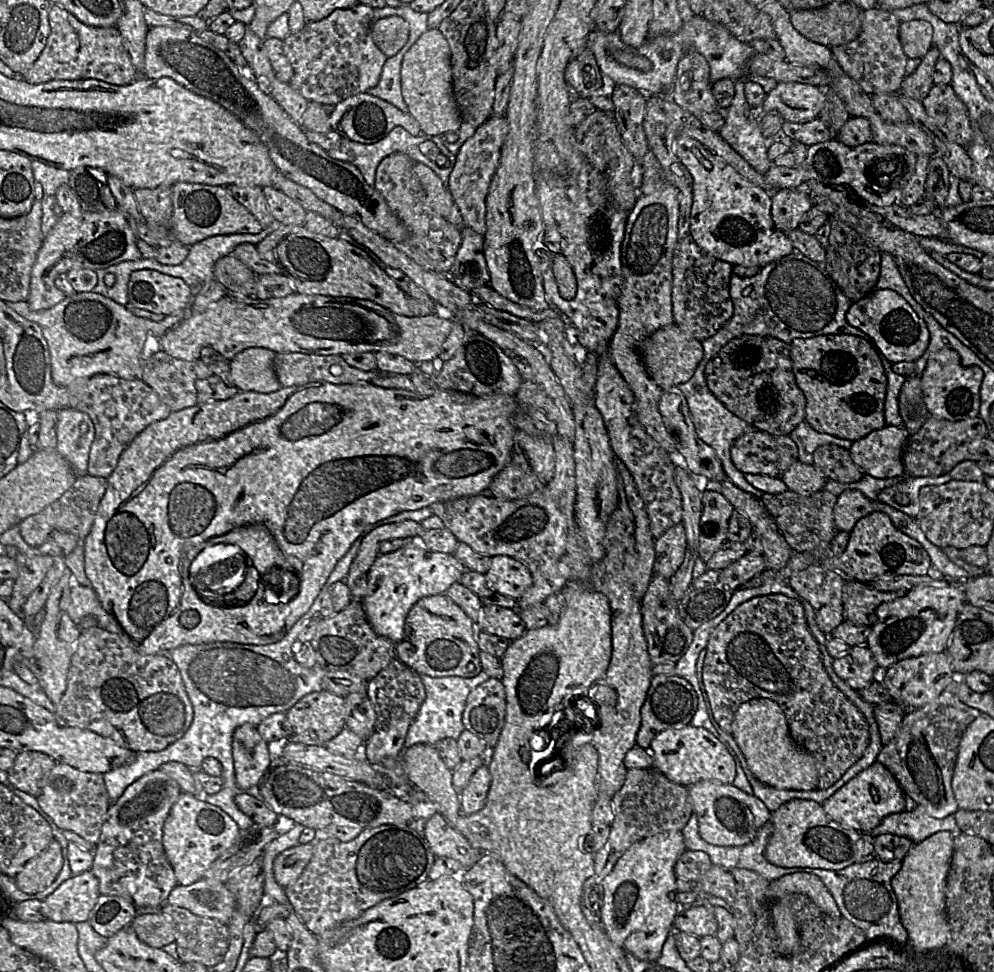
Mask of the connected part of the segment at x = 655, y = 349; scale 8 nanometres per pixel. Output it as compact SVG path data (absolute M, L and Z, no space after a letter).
M675 323L662 327L645 338L639 345L639 353L650 377L662 390L691 379L704 355L702 342Z

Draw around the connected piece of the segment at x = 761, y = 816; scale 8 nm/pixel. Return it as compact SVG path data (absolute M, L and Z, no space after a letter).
M702 780L687 787L692 810L698 819L700 837L716 846L743 846L750 843L758 830L770 821L771 812L753 794L747 794L732 784Z

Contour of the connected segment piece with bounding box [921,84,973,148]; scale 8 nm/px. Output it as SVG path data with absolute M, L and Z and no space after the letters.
M935 84L921 103L927 115L950 141L964 148L971 143L973 131L967 108L951 84Z

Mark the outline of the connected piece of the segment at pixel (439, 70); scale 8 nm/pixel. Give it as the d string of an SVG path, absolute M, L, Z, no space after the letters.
M438 29L424 32L404 55L401 92L409 114L416 119L425 135L436 136L459 130L462 119L453 95L450 46Z

